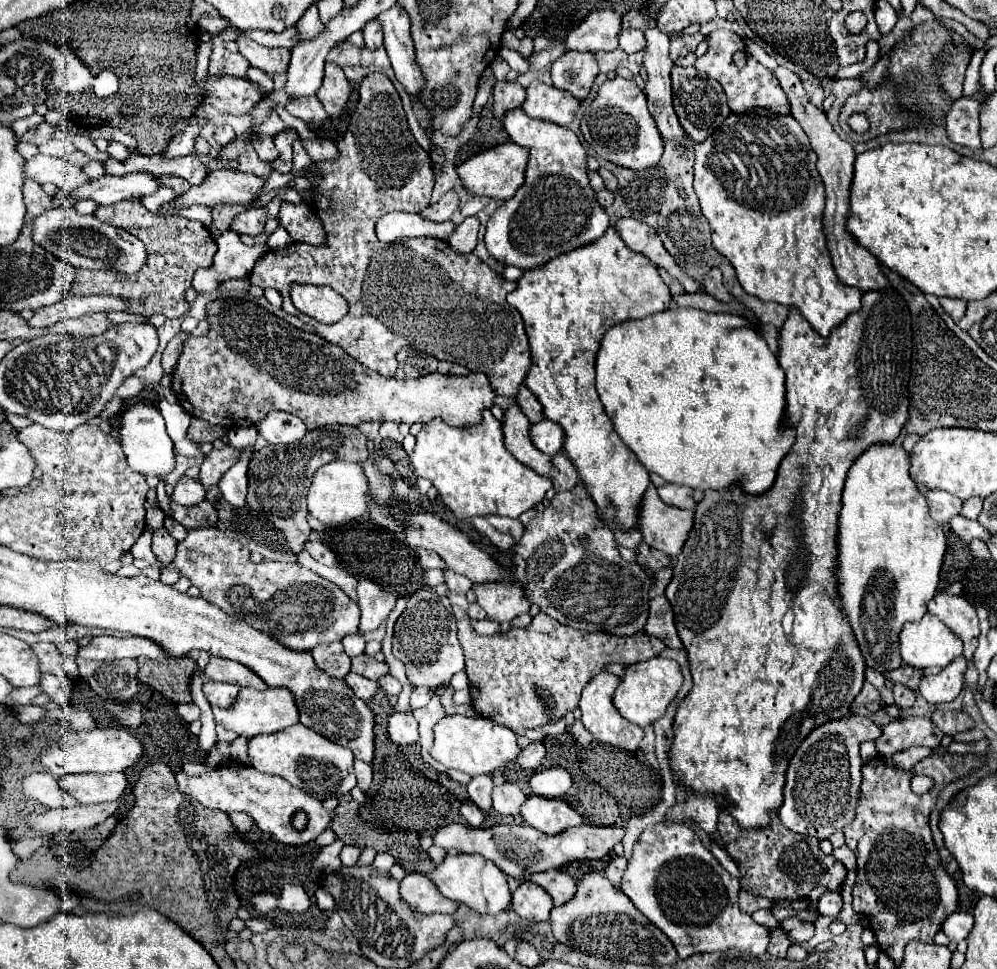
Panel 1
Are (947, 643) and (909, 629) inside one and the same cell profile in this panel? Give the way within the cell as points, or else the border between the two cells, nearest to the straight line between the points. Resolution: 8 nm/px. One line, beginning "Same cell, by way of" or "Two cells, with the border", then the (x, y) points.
Same cell, by way of (927, 642)

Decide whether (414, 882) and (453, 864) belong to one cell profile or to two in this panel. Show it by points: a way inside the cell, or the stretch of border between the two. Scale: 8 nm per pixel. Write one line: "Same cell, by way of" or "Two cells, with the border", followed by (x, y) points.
Two cells, with the border (427, 875), (444, 897), (453, 899), (459, 904)

